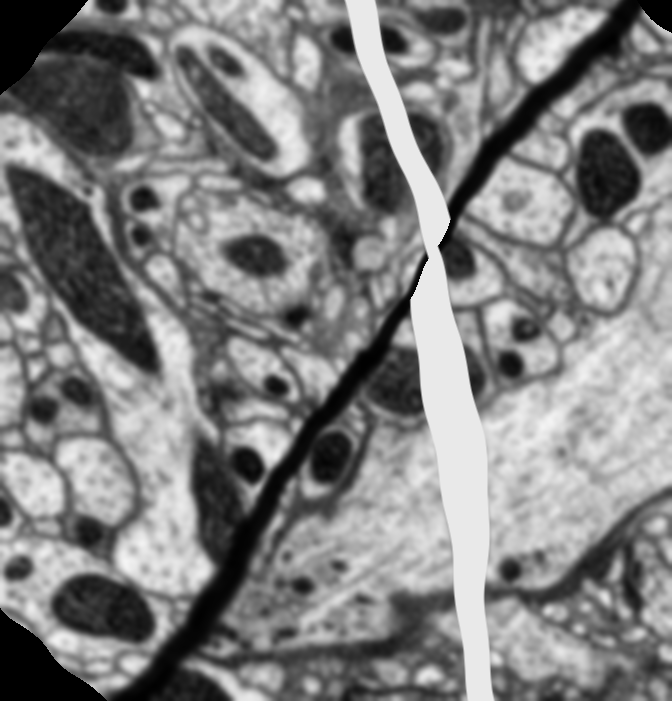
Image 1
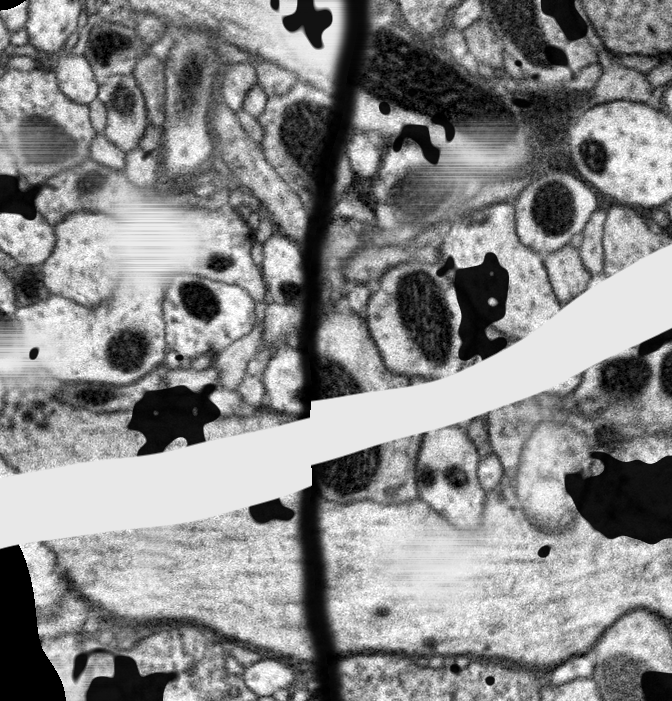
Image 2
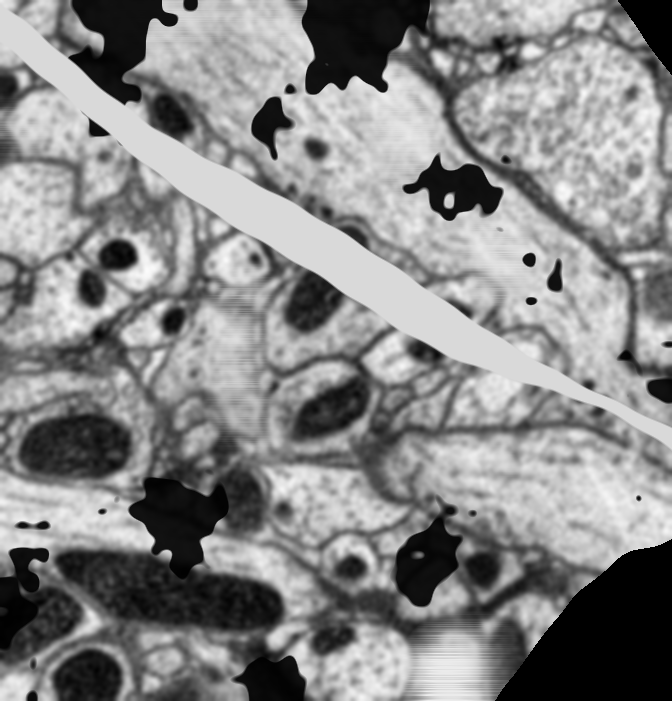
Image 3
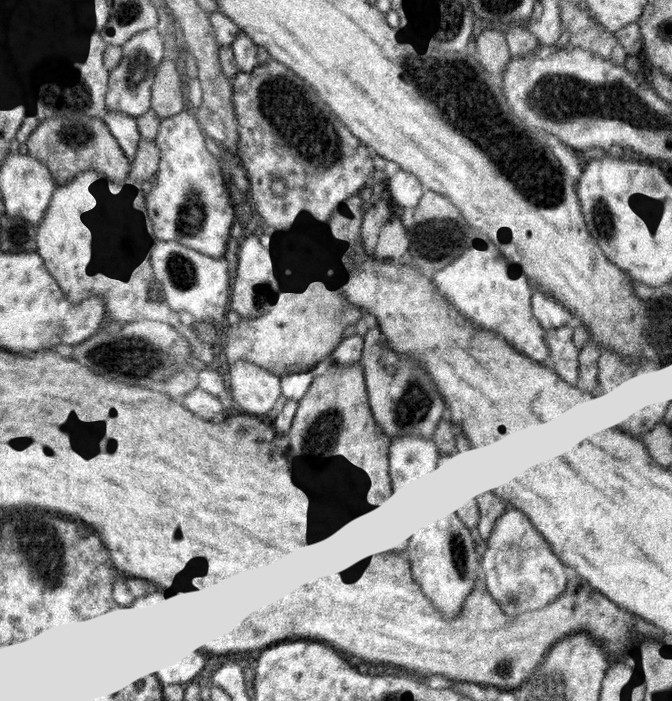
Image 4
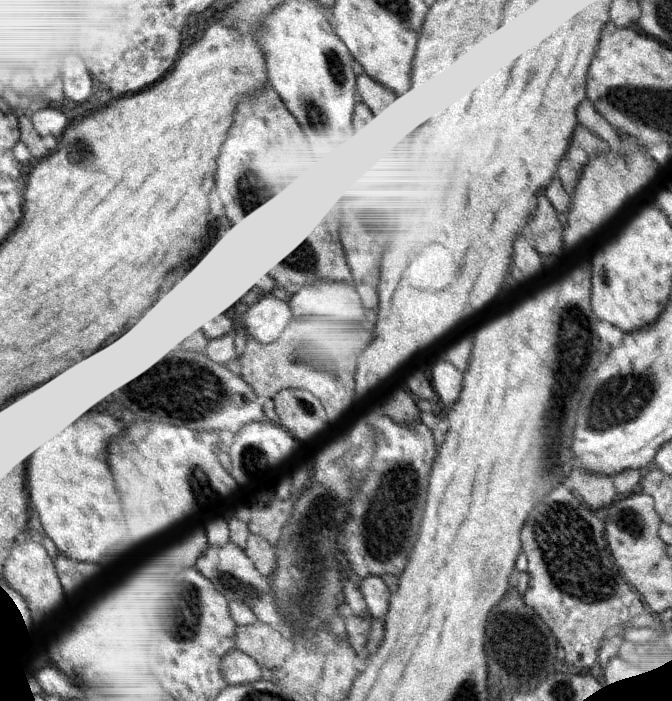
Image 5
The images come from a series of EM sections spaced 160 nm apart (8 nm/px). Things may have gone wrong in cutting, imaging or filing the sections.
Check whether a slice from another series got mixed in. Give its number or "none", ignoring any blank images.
none

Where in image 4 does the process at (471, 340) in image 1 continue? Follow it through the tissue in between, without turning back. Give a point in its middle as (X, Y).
(334, 447)

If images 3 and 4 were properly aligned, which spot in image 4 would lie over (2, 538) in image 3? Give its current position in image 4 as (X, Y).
(335, 17)

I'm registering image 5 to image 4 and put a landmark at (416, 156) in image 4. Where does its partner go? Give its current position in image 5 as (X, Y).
(474, 419)

